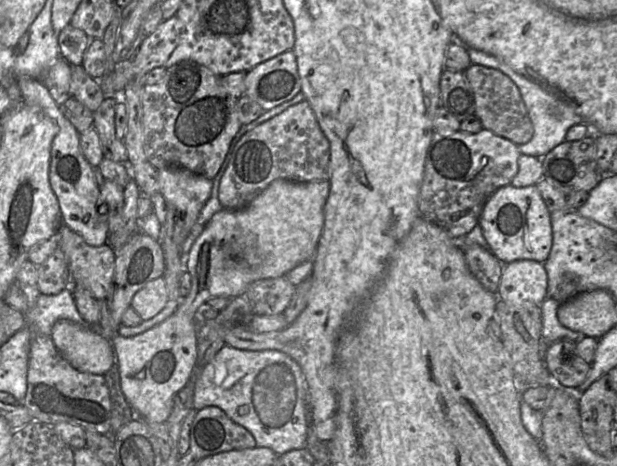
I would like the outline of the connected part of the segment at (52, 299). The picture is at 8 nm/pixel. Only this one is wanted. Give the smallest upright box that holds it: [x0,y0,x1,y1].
[28,287,101,336]

